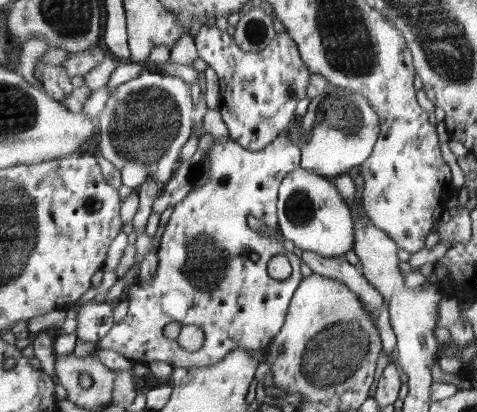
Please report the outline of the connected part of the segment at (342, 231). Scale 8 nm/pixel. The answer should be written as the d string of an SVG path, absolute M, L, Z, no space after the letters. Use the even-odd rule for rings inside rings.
M300 167L289 173L280 186L279 226L286 239L303 251L333 258L344 257L356 244L356 222L352 207L335 183L312 170Z

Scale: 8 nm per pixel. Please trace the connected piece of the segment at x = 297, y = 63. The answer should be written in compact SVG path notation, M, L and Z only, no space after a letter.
M202 25L194 39L200 58L216 71L221 100L220 111L235 142L247 150L257 152L267 148L280 134L291 130L293 124L300 119L297 115L297 106L299 100L307 99L313 72L305 64L297 41L287 31L276 35L272 43L259 52L243 50L237 44L234 35L231 36L215 26Z

